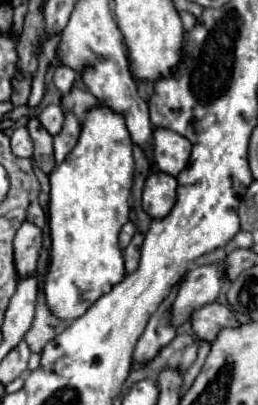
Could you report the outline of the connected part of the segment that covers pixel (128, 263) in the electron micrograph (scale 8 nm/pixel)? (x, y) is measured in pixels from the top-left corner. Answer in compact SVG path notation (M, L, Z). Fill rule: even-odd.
M137 232L133 236L133 240L129 242L129 246L125 248L123 256L125 256L125 270L131 274L137 266L139 266L139 252L141 252L141 244L143 244L143 234Z

